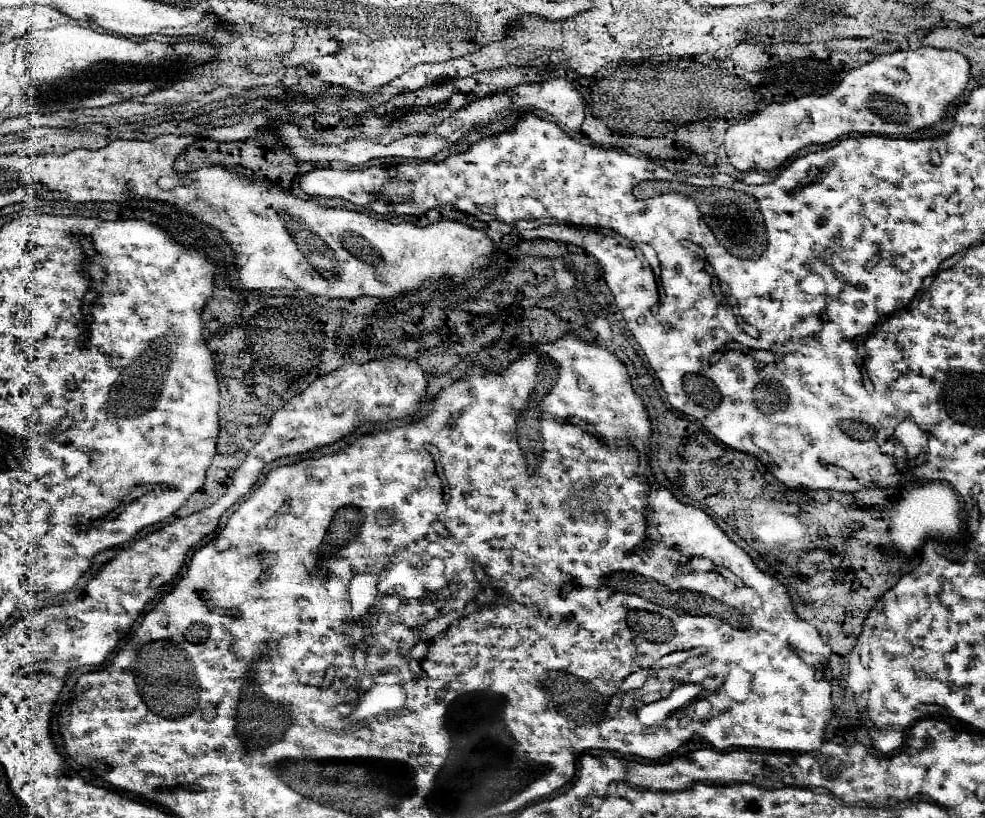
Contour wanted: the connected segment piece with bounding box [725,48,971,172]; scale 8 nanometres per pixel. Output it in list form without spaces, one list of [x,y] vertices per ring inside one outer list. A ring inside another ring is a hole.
[[[919,48],[919,50],[901,50],[895,54],[877,56],[873,62],[863,64],[851,70],[843,82],[821,98],[799,98],[785,104],[771,104],[761,110],[757,116],[743,124],[735,124],[725,134],[725,152],[729,162],[741,170],[775,170],[787,162],[797,150],[809,144],[829,144],[847,134],[879,134],[879,136],[901,136],[917,130],[927,130],[945,120],[951,104],[959,102],[965,96],[969,82],[969,60],[955,50],[937,50],[937,48]]]

